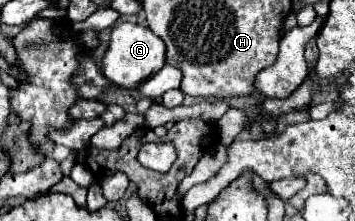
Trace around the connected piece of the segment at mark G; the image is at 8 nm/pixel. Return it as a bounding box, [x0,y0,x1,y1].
[101,21,165,87]

